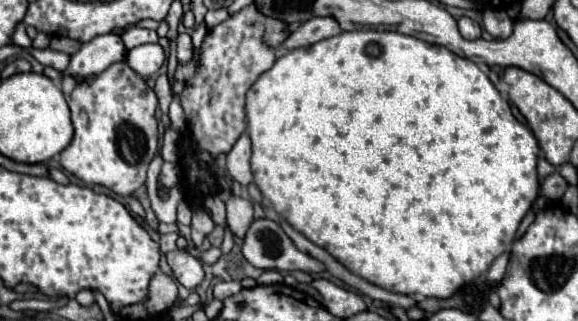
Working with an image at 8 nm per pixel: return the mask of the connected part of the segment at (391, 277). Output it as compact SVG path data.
M348 31L314 43L312 47L284 53L246 93L246 119L248 135L252 139L252 173L264 199L270 201L282 219L306 235L314 245L326 249L348 271L392 293L420 293L438 299L452 297L464 283L484 275L492 261L512 245L520 221L540 193L536 173L540 153L538 141L534 133L512 115L508 101L502 99L488 75L474 61L458 57L446 47L430 45L396 31Z

